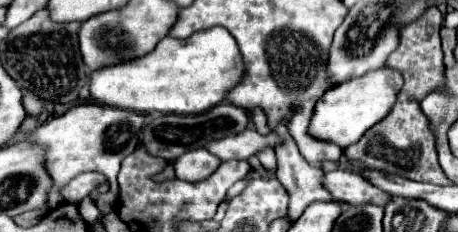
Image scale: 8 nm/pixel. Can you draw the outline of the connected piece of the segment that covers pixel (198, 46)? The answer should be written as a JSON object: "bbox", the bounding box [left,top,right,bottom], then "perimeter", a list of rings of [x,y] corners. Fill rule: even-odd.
{"bbox":[90,28,242,114],"perimeter":[[[208,28],[194,32],[190,38],[162,38],[152,50],[152,54],[144,54],[144,58],[134,58],[128,62],[120,62],[118,66],[102,66],[100,70],[90,72],[90,96],[94,102],[114,108],[124,108],[132,112],[162,112],[162,114],[202,114],[212,106],[218,106],[224,100],[226,90],[230,90],[242,76],[240,50],[236,40],[226,28]]]}

